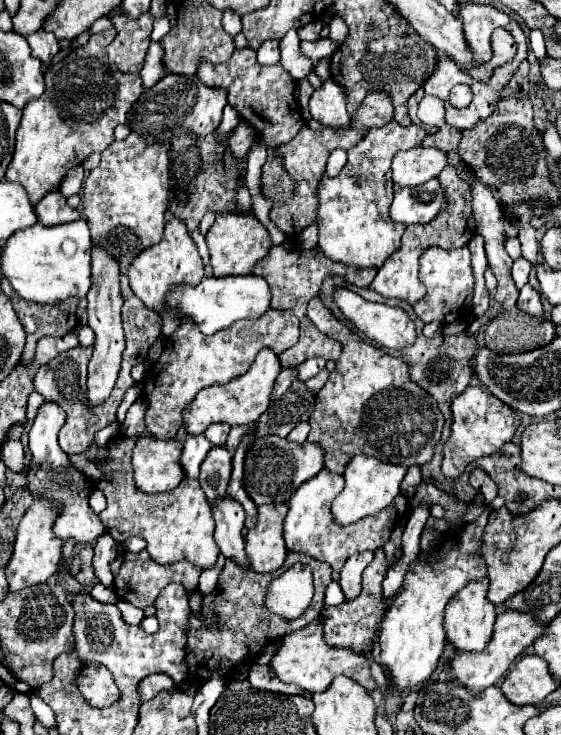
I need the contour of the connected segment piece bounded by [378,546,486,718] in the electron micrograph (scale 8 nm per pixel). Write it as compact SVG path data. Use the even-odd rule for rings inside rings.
M454 546L442 560L434 560L432 556L424 560L424 556L420 556L410 564L404 576L402 594L392 602L392 606L384 614L378 634L380 660L390 674L388 688L382 694L384 714L388 718L398 714L402 694L416 688L434 672L446 642L446 632L442 628L446 602L470 580L476 580L480 576L482 578L486 576L486 564L482 556L480 554L462 556L458 552L458 546Z

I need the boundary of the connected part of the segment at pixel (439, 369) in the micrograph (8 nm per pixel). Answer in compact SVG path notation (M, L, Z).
M416 320L414 324L418 328L418 340L412 344L412 348L402 350L402 352L388 350L388 354L402 358L410 368L410 380L416 382L420 388L424 388L430 396L436 398L438 408L446 418L446 426L444 426L444 432L442 432L442 442L446 442L448 436L450 436L450 424L452 424L450 402L452 402L452 398L456 398L460 392L464 392L468 388L470 378L474 376L472 360L476 356L476 338L468 336L466 332L460 332L456 336L440 334L440 336L434 336L434 338L426 338L422 334L422 320Z

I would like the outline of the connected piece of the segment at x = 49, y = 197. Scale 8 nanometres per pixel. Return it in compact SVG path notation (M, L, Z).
M48 192L36 204L34 210L36 210L38 222L44 226L56 226L56 224L74 222L80 218L80 212L66 204L66 196L62 196L62 192Z

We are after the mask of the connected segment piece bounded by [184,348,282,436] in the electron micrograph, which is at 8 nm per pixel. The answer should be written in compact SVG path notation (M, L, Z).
M264 348L256 354L252 366L248 368L246 374L242 374L236 380L230 380L228 384L216 384L216 386L208 386L204 390L200 390L196 394L196 398L190 404L190 410L184 410L184 430L186 434L202 434L206 430L208 424L212 422L226 422L230 426L234 424L254 424L268 408L270 404L270 390L274 386L274 380L280 372L280 362L278 356L270 350Z

